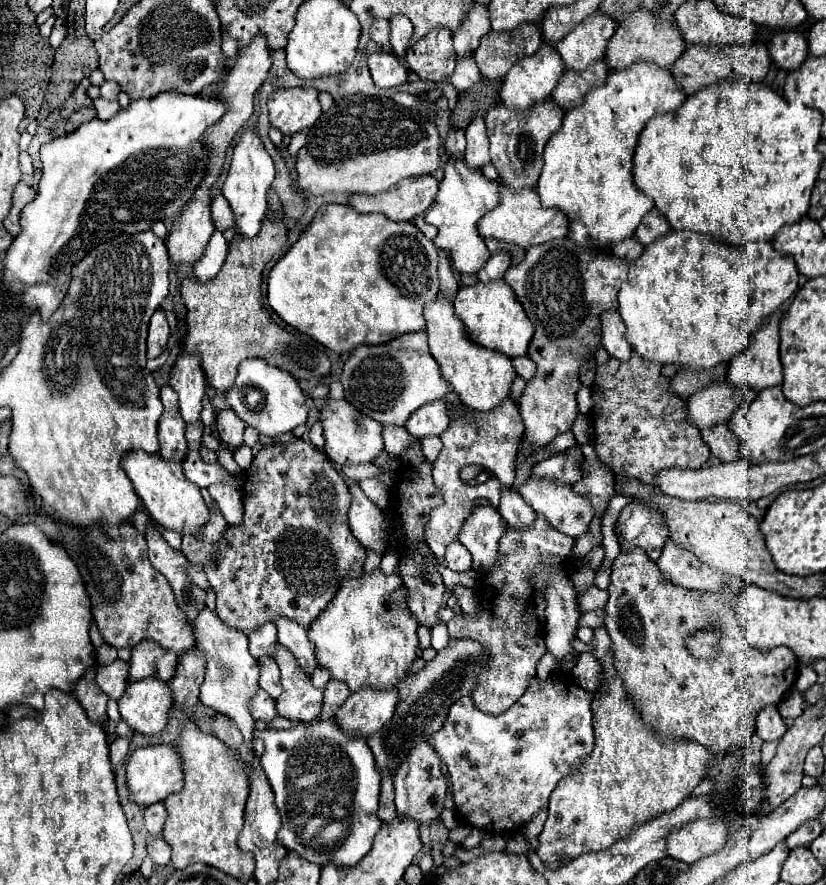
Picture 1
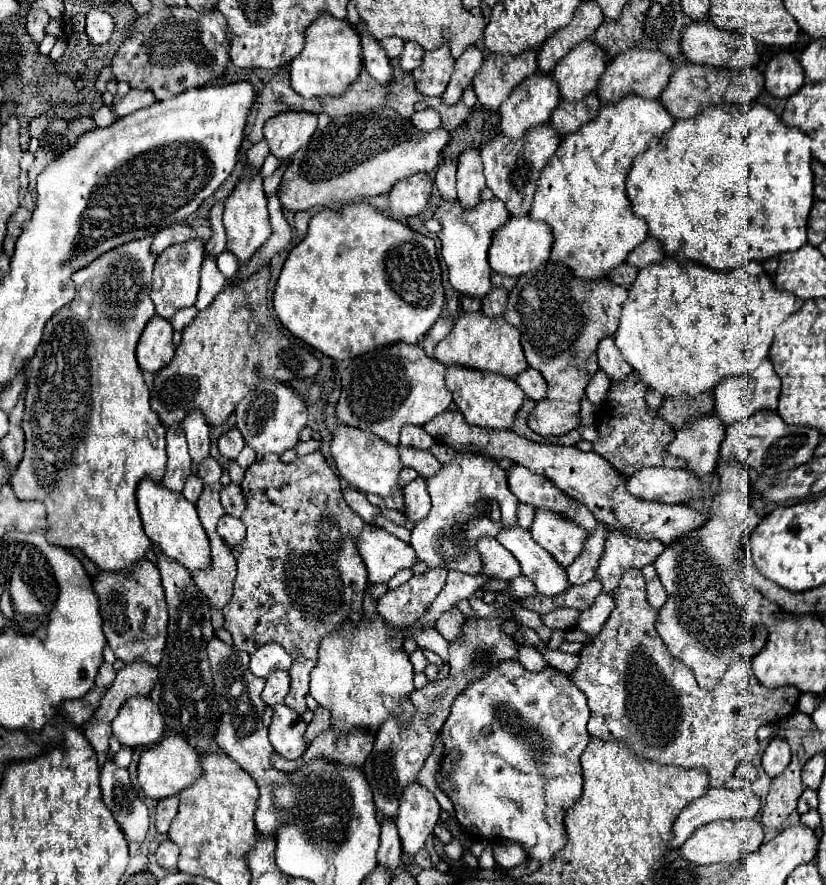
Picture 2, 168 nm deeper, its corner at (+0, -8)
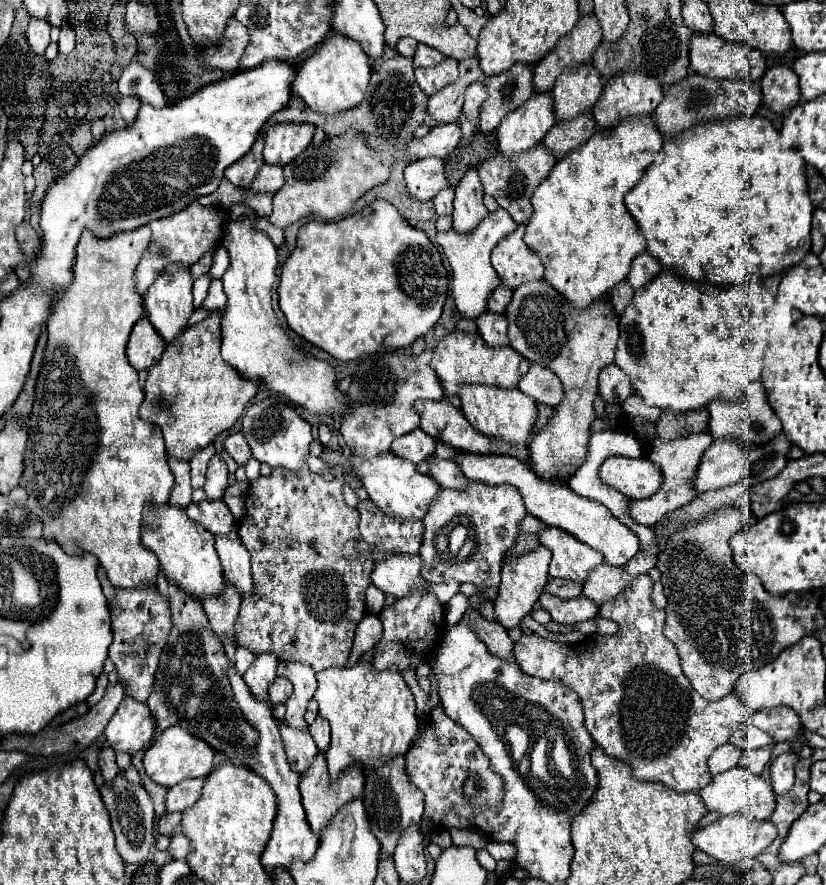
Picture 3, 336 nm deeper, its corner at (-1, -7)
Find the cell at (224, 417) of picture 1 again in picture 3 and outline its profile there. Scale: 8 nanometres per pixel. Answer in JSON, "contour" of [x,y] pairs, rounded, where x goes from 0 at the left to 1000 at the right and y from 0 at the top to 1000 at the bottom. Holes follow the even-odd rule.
{"contour":[[[280,490],[280,493],[272,497],[272,508],[275,508],[275,513],[277,513],[289,527],[294,527],[294,524],[301,520],[301,515],[304,515],[301,504],[299,504],[294,490]]]}

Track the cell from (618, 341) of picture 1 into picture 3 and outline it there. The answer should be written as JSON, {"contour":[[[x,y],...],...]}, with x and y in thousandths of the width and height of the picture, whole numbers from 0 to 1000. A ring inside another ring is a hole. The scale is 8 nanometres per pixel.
{"contour":[[[737,411],[728,418],[725,445],[730,447],[732,456],[754,456],[754,452],[764,447],[764,432],[747,411]]]}

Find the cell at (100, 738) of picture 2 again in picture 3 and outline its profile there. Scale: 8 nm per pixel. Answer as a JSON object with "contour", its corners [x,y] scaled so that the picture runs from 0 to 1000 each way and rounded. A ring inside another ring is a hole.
{"contour":[[[125,841],[125,845],[120,847],[120,868],[122,868],[130,884],[144,875],[144,868],[139,863],[139,847],[130,841]]]}

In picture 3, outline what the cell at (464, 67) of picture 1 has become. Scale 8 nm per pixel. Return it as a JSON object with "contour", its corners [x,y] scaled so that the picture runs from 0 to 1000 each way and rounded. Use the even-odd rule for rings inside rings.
{"contour":[[[575,93],[570,95],[565,102],[563,102],[563,118],[561,118],[561,127],[563,131],[570,136],[570,138],[577,138],[580,136],[580,122],[582,118],[587,115],[590,111],[590,102],[582,93]]]}

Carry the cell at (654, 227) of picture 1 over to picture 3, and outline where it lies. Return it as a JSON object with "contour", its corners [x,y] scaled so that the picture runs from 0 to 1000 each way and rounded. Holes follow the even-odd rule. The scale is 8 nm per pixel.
{"contour":[[[776,285],[766,298],[764,298],[764,307],[759,310],[759,316],[766,325],[778,325],[791,312],[795,312],[795,307],[800,307],[800,296],[795,292],[791,292],[786,285]]]}

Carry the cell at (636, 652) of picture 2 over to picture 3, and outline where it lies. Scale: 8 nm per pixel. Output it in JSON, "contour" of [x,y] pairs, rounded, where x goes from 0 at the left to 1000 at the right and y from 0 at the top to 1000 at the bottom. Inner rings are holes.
{"contour":[[[771,651],[766,660],[752,669],[745,678],[737,678],[728,685],[725,696],[745,703],[749,712],[740,719],[718,716],[696,728],[694,732],[672,728],[667,723],[653,719],[633,719],[631,725],[623,728],[623,748],[631,753],[633,759],[650,766],[674,766],[691,780],[696,780],[708,800],[708,823],[718,832],[718,836],[742,856],[752,856],[766,870],[766,877],[774,881],[795,881],[817,895],[846,895],[854,890],[863,879],[856,866],[858,854],[870,845],[883,841],[885,829],[902,816],[921,823],[931,832],[941,836],[960,836],[967,827],[967,809],[955,798],[938,798],[924,802],[909,802],[897,786],[887,780],[878,789],[868,793],[858,793],[844,784],[837,775],[832,764],[824,757],[820,732],[803,719],[805,692],[791,687],[786,678],[791,664],[791,655],[781,651]]]}

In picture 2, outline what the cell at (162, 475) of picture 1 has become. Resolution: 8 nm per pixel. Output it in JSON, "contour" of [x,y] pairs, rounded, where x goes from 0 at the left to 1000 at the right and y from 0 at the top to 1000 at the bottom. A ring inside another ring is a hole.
{"contour":[[[174,541],[167,548],[165,562],[167,562],[167,575],[169,575],[174,602],[194,620],[194,625],[208,629],[230,647],[254,641],[257,634],[254,634],[254,614],[249,600],[240,586],[237,573],[230,566],[225,566],[220,557],[211,557],[189,546],[184,548],[182,541]]]}

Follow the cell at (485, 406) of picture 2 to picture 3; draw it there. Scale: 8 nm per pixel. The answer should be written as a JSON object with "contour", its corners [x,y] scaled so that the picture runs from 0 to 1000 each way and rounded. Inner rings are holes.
{"contour":[[[563,434],[553,441],[558,450],[558,463],[563,472],[587,493],[594,495],[611,495],[616,502],[640,502],[643,499],[643,484],[650,472],[648,452],[633,445],[628,438],[602,438],[587,434]]]}

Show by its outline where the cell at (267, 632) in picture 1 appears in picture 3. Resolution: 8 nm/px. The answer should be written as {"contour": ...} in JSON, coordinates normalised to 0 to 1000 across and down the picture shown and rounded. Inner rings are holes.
{"contour":[[[318,737],[318,739],[309,741],[301,757],[294,762],[294,766],[297,766],[299,775],[306,780],[306,784],[314,786],[316,791],[321,791],[323,795],[328,795],[323,791],[323,777],[335,766],[335,750],[338,750],[338,744],[333,739]]]}

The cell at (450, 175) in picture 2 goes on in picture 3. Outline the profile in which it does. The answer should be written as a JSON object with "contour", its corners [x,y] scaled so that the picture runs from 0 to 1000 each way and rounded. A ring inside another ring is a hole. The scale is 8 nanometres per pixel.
{"contour":[[[548,210],[536,212],[536,215],[524,224],[524,231],[527,231],[527,237],[529,237],[531,244],[548,240],[548,224],[551,224],[551,212],[548,212]]]}

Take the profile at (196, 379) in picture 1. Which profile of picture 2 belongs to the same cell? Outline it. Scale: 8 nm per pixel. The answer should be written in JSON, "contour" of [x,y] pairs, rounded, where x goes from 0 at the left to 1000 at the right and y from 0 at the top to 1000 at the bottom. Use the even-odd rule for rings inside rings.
{"contour":[[[232,464],[220,478],[223,492],[228,496],[228,512],[235,523],[245,523],[254,516],[254,482],[242,464]]]}

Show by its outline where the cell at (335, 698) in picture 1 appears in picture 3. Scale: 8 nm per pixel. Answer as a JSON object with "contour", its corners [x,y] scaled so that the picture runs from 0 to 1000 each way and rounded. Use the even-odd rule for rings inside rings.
{"contour":[[[389,809],[381,811],[379,818],[374,818],[374,827],[379,832],[379,836],[384,838],[386,847],[396,847],[398,845],[398,816]]]}

